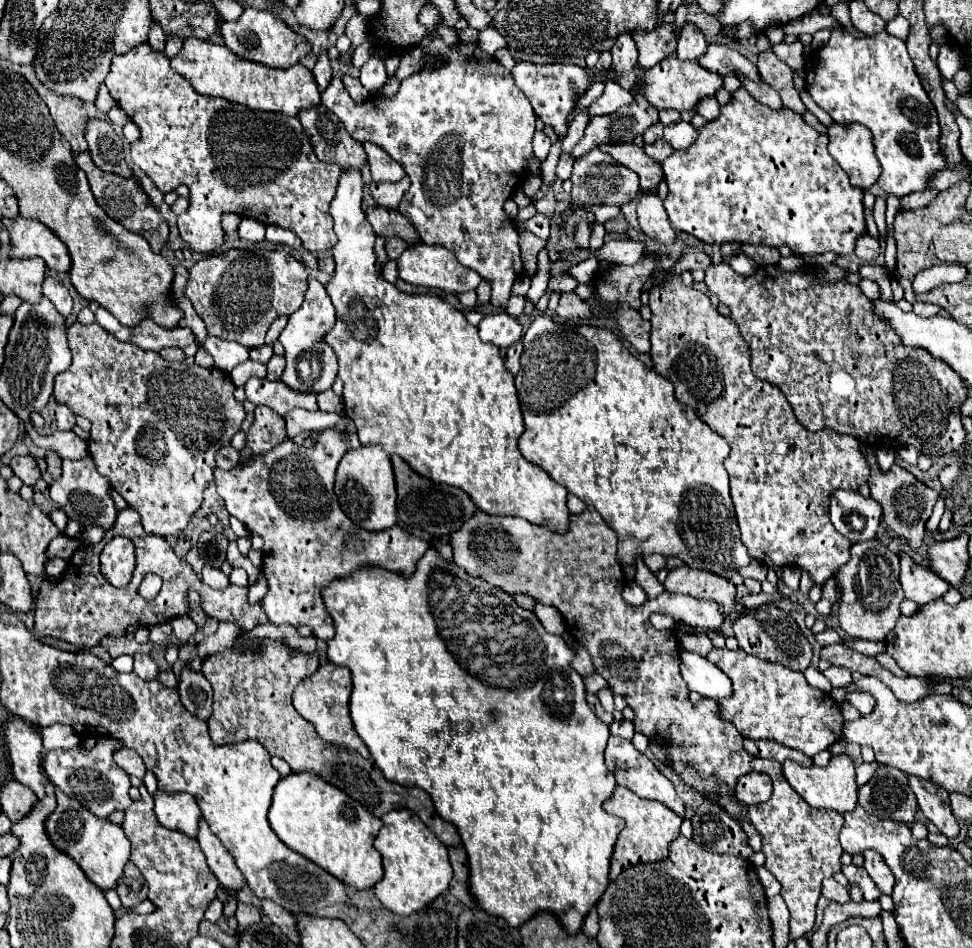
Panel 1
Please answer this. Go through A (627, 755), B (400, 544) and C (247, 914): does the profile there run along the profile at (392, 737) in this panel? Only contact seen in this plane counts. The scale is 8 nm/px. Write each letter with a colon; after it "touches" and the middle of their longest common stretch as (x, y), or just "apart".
A: touches (606, 765)
B: touches (354, 571)
C: apart

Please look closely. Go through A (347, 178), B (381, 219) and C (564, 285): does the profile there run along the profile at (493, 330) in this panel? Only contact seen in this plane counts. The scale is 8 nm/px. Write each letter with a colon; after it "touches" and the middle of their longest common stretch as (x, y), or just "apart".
A: touches (483, 340)
B: apart
C: apart

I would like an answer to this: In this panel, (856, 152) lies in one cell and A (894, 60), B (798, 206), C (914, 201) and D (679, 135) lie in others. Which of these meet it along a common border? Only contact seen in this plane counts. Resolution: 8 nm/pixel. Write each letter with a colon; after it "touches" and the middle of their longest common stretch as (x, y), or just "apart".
A: touches (871, 139)
B: touches (840, 165)
C: apart
D: apart

